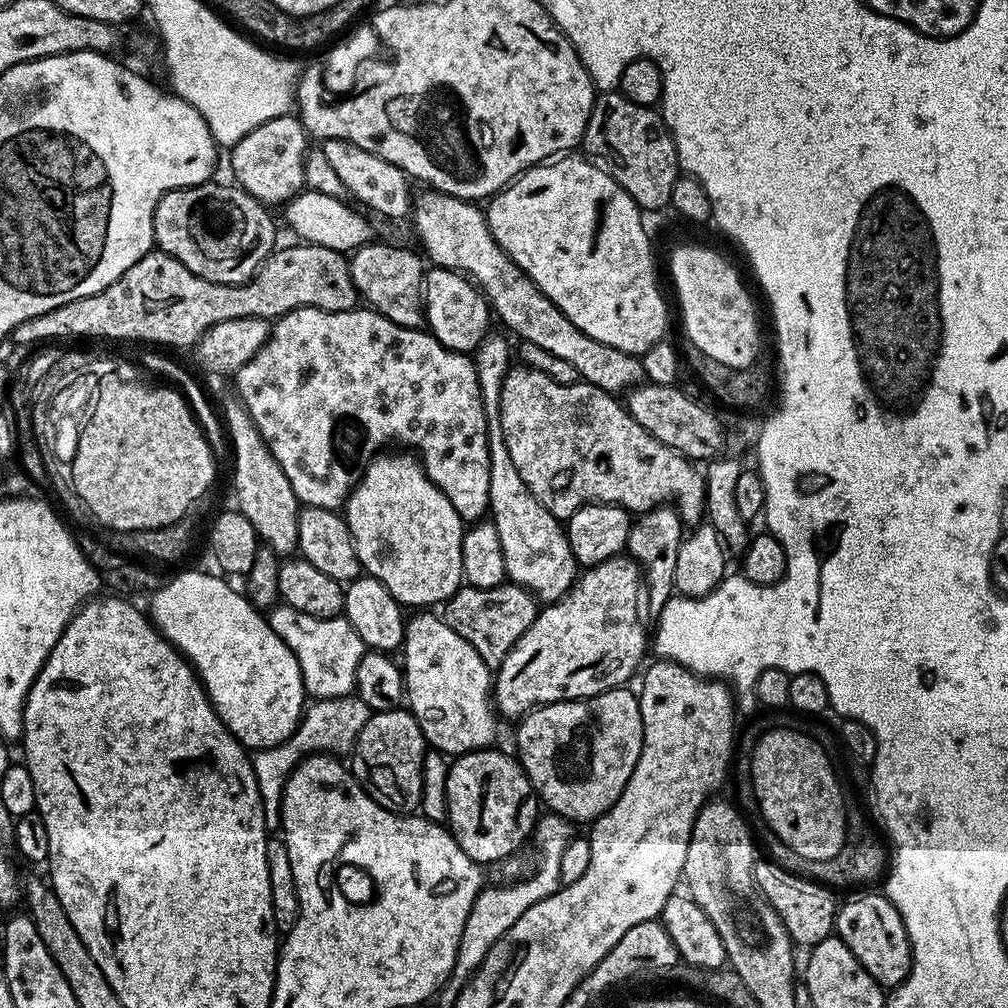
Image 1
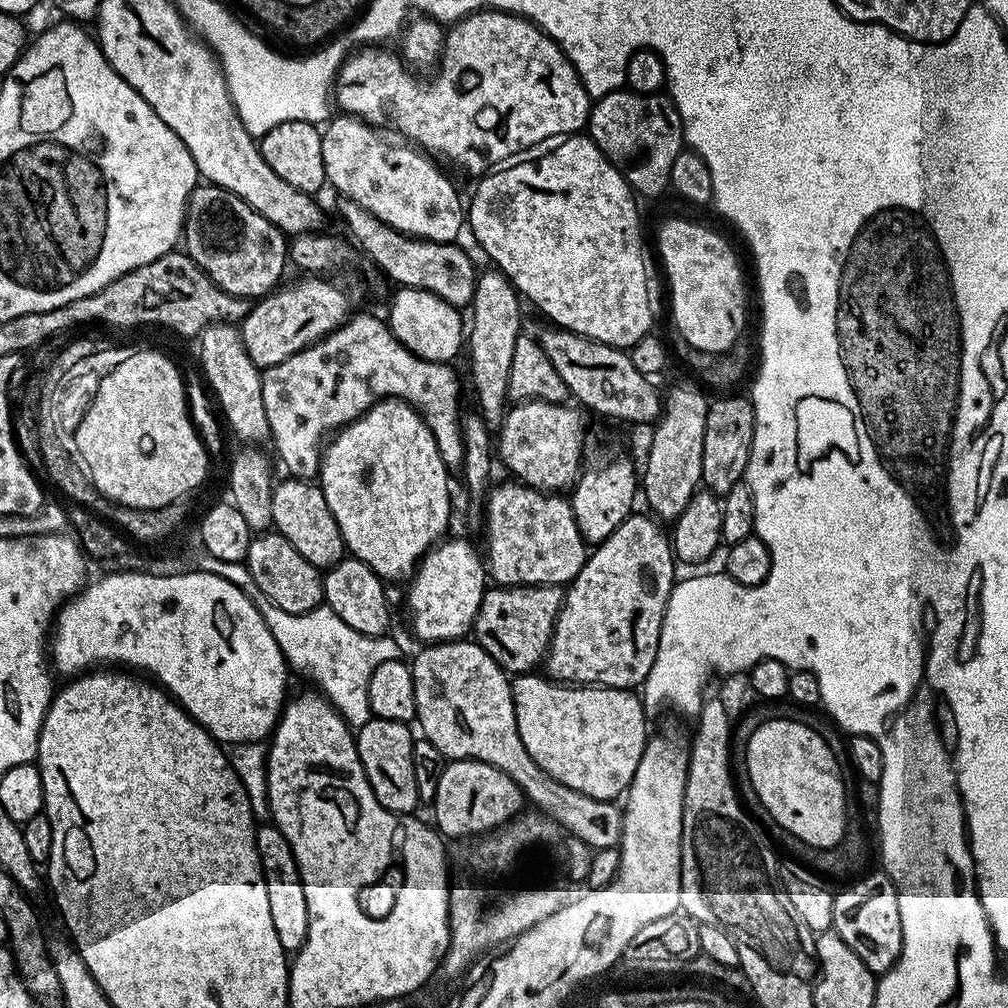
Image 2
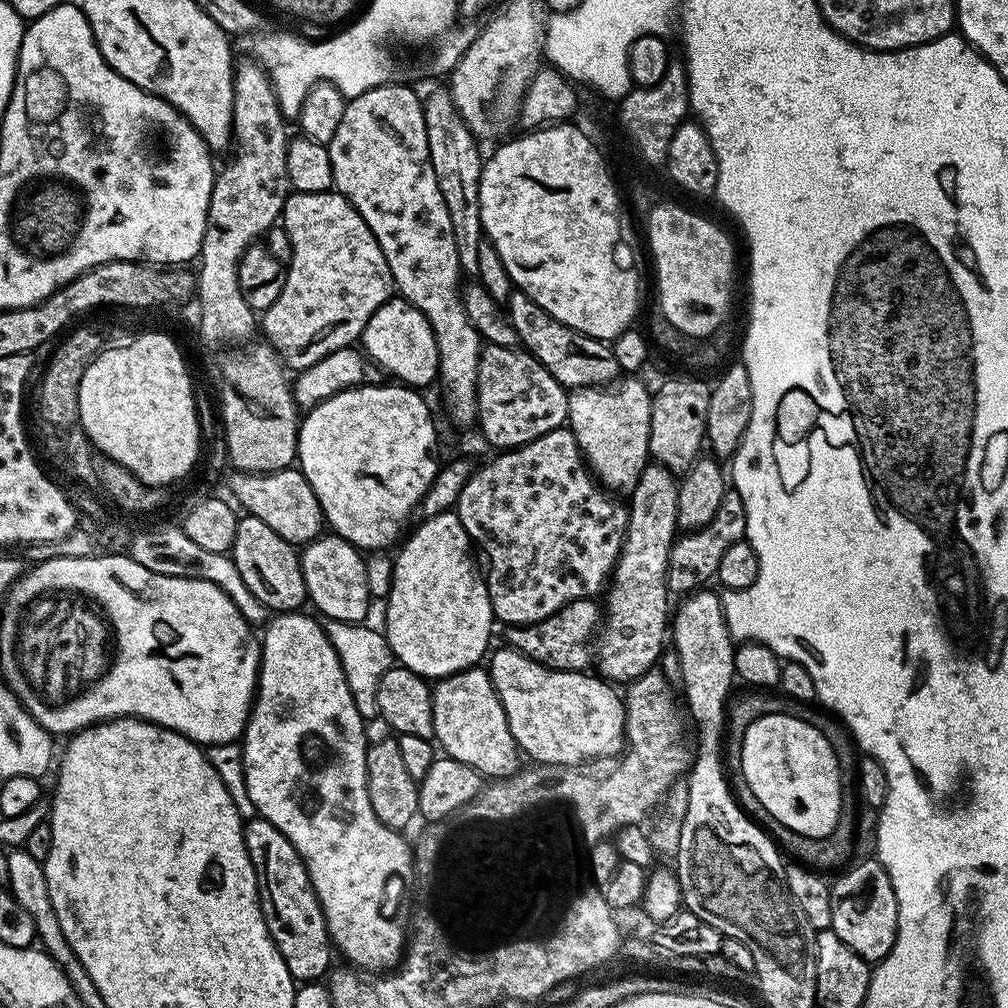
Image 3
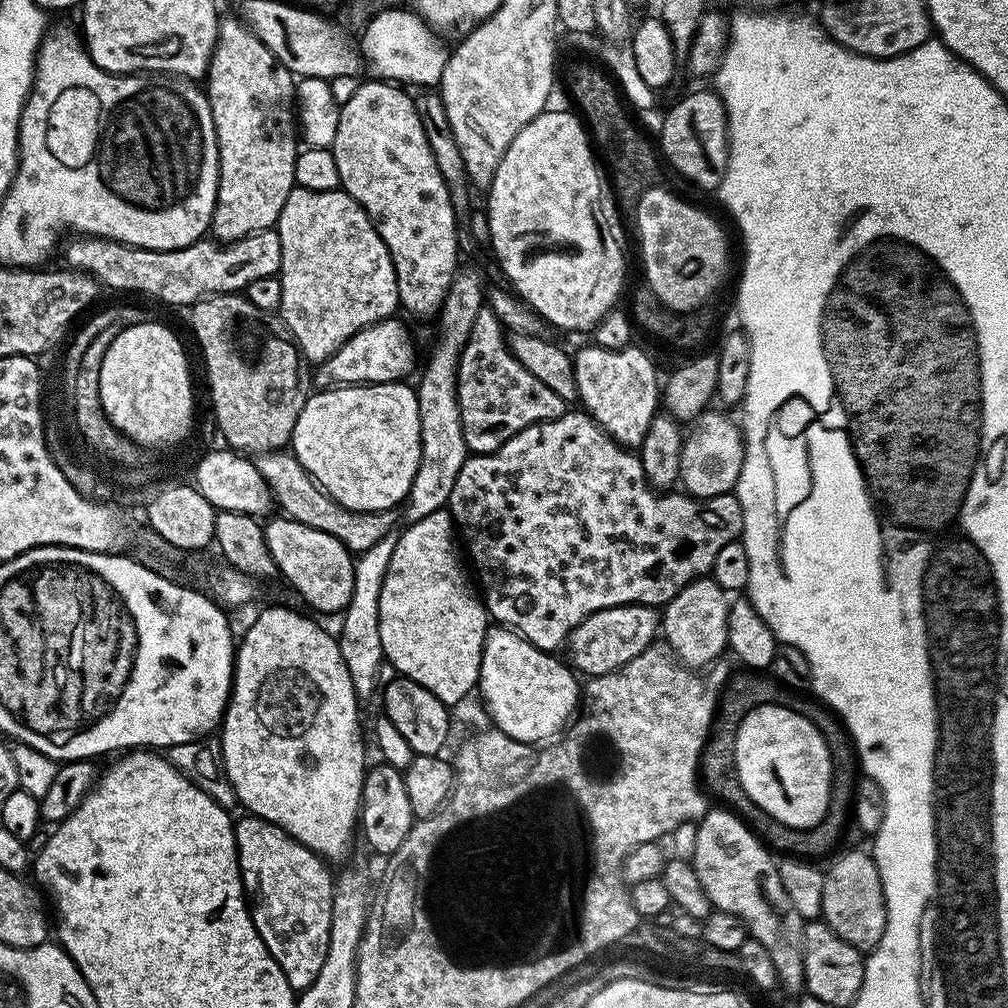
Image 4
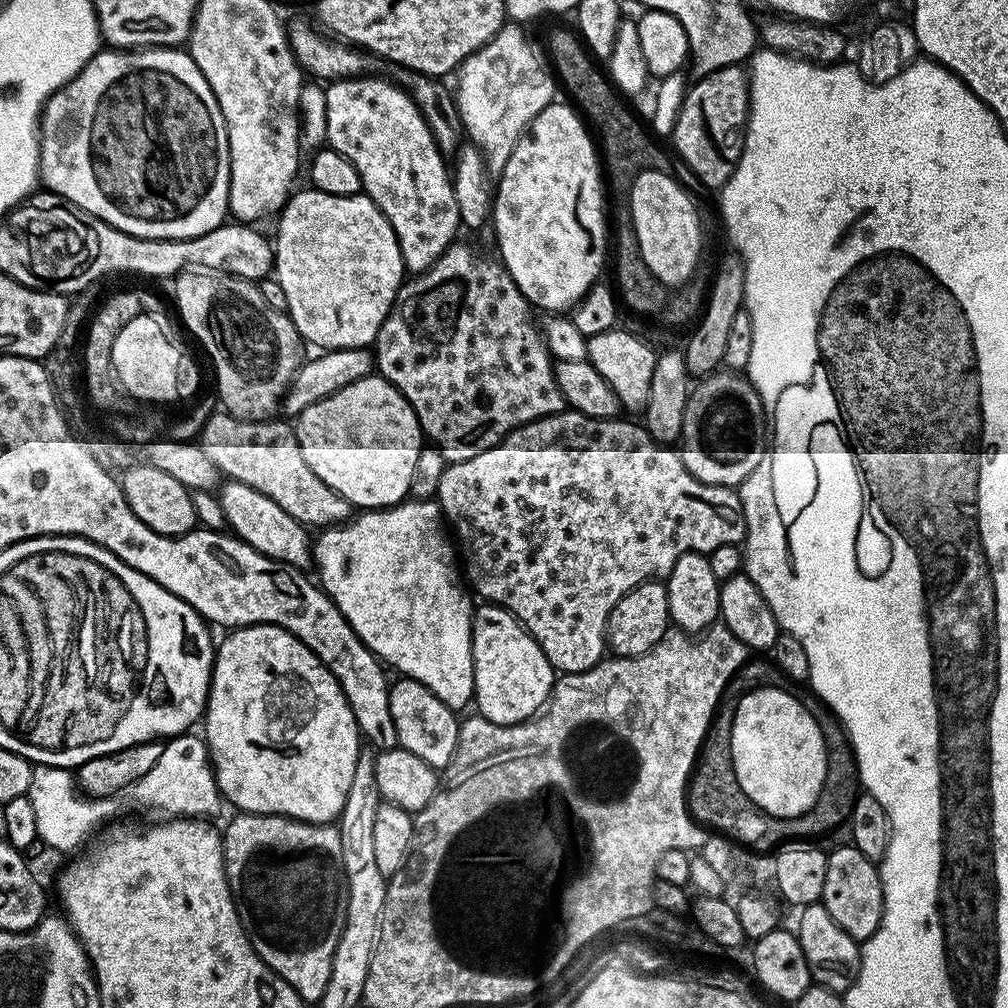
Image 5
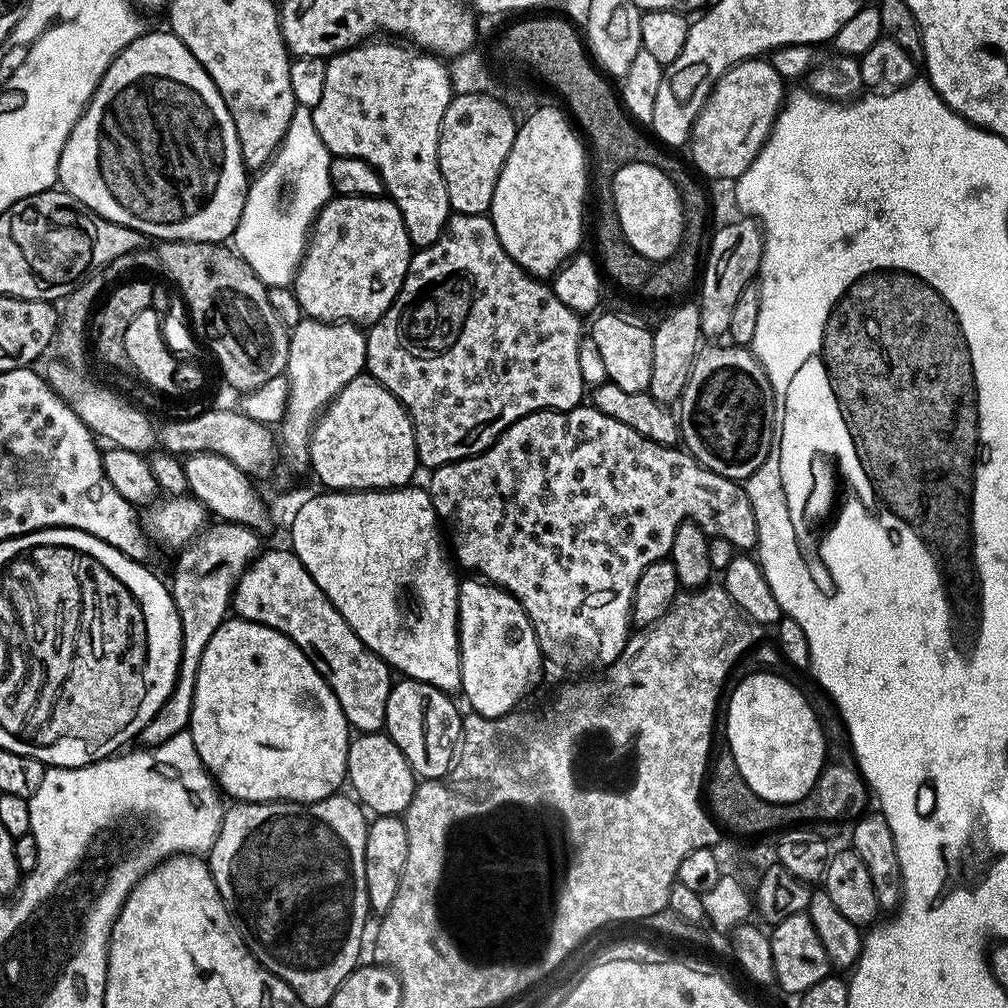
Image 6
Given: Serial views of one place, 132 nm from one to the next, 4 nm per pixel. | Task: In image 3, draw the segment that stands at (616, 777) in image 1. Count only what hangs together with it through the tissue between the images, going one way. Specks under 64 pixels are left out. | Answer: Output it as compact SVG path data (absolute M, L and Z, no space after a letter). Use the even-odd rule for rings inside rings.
M501 646L494 652L491 653L492 661L490 656L486 667L506 710L510 734L514 734L516 744L525 757L533 756L537 765L584 766L587 760L604 760L607 756L615 757L625 751L624 702L621 693L616 693L609 681L596 674L588 676L587 671L563 672L544 668L516 648Z

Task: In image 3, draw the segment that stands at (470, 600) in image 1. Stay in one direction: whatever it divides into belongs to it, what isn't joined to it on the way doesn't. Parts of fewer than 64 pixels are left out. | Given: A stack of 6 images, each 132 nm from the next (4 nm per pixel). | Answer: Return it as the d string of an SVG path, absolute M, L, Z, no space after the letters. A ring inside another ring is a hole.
M592 598L570 600L566 606L562 606L560 612L556 612L550 618L542 618L542 622L509 627L507 647L516 648L544 668L563 672L583 672L589 667L587 664L593 663L594 652L590 645L602 624L602 608L596 603Z

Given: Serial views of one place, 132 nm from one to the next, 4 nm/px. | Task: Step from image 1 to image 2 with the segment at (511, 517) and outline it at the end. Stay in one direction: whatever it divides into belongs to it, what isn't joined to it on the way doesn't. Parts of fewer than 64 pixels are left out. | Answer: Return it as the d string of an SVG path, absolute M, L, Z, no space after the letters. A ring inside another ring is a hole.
M499 270L481 271L476 277L476 289L470 305L470 331L466 336L466 356L472 363L472 388L480 403L478 415L489 429L499 429L509 407L510 361L514 358L514 342L522 334L520 304L522 297L508 277Z

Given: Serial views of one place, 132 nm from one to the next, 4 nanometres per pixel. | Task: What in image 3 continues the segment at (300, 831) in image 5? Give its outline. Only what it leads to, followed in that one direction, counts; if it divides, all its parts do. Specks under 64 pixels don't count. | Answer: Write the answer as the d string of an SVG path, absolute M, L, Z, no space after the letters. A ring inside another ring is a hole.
M252 818L245 823L244 841L260 887L260 909L266 930L270 930L270 938L278 954L282 954L286 970L290 970L293 981L319 981L333 963L334 945L328 935L324 911L312 889L302 858L290 841L269 820L263 818Z

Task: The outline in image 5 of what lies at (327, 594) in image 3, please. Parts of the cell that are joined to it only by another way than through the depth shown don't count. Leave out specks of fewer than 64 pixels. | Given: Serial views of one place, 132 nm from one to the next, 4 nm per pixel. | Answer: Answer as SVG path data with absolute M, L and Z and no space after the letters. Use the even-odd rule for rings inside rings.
M228 480L219 489L218 499L224 511L227 527L251 548L301 570L307 569L307 564L309 567L313 563L309 529L290 518L290 514L286 514L286 510L282 510L278 502L266 498L266 494L237 480Z

